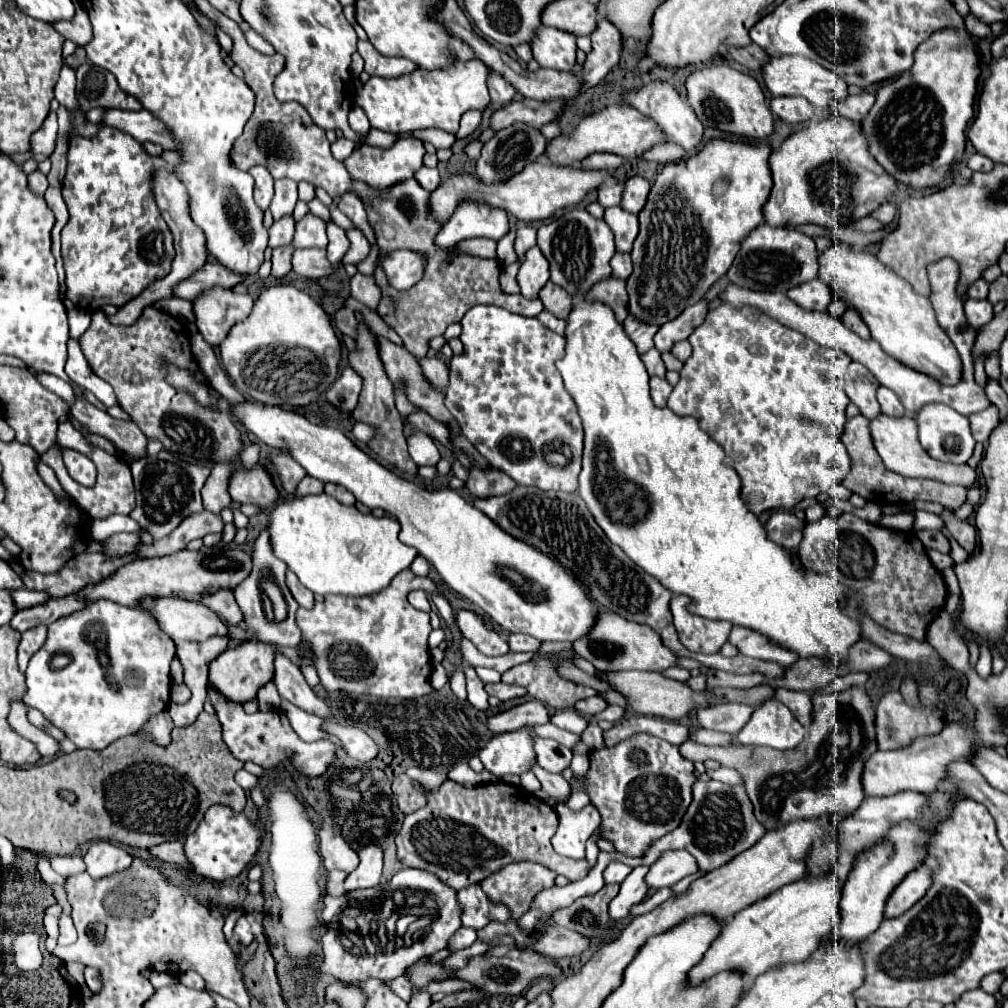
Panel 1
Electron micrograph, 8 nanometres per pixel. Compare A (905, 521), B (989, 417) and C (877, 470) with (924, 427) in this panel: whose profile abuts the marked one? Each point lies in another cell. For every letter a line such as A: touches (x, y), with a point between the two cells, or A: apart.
A: apart
B: touches (970, 429)
C: apart

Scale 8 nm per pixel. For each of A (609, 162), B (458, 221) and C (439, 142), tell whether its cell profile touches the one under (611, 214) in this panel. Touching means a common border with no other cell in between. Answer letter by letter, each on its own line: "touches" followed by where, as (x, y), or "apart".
A: apart
B: apart
C: apart

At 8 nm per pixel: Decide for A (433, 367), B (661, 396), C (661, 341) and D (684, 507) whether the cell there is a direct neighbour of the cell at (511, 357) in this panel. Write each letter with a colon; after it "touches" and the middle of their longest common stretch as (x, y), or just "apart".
A: touches (448, 376)
B: apart
C: apart
D: touches (576, 409)

